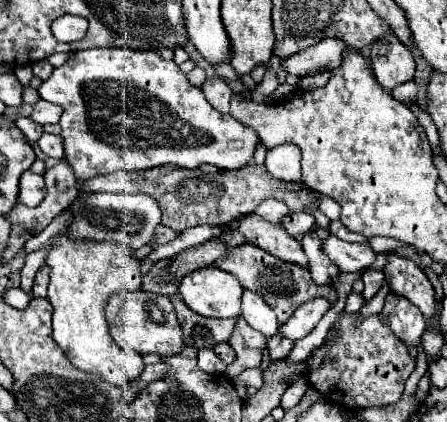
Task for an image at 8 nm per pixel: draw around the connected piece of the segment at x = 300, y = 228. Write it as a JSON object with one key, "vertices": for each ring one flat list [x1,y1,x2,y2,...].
{"vertices":[[298,212,298,214,290,214,286,216,286,224,282,224,282,228,296,240,302,238,302,234,306,234,306,230,312,228,312,214,306,212]]}

